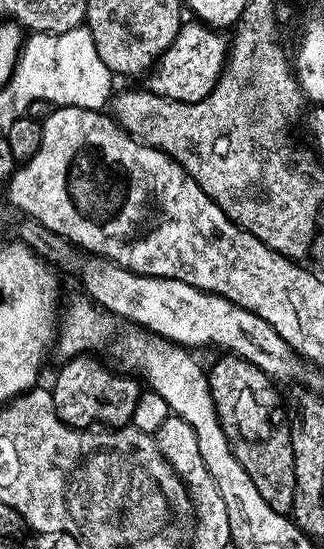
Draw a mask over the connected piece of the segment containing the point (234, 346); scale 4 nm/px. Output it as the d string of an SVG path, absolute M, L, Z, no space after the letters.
M91 256L86 260L88 262L83 266L86 297L116 319L128 318L139 325L136 327L184 348L220 346L223 352L244 358L273 380L302 376L304 359L268 322L261 320L261 316L241 308L235 302L220 294L199 290L181 280L134 274L102 256Z

